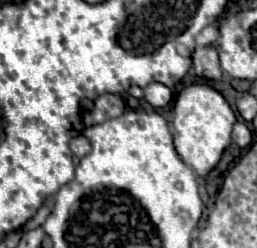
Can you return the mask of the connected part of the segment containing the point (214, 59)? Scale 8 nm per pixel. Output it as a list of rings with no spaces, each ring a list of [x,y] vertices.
[[[214,45],[196,47],[192,61],[194,61],[194,71],[198,77],[214,79],[214,81],[220,81],[224,77],[220,69],[220,61],[218,61],[218,51],[214,49]]]

